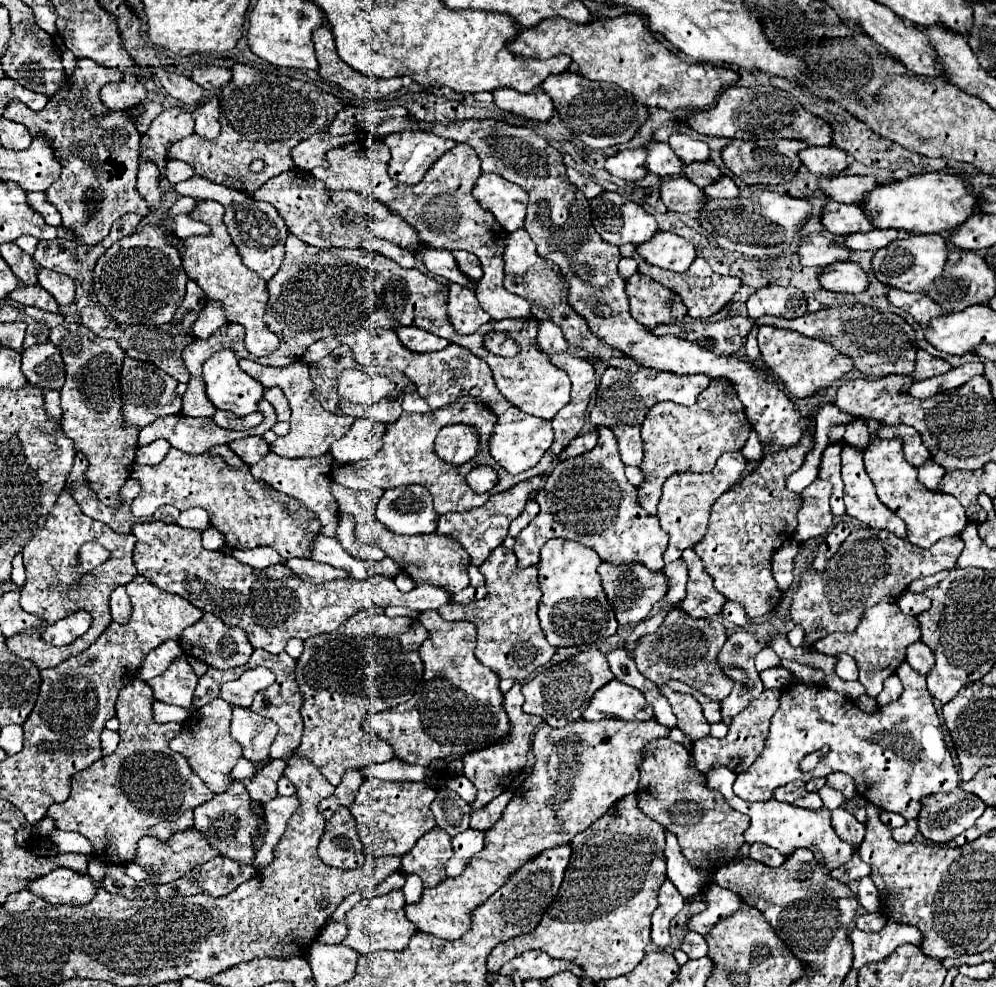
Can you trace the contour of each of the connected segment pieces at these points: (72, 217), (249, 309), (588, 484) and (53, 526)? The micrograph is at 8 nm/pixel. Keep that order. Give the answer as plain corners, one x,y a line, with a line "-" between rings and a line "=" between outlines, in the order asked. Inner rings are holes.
76,60
74,72
68,76
64,86
50,98
44,110
30,110
24,102
14,100
4,110
8,120
24,124
32,136
44,134
62,160
62,176
48,190
48,202
52,202
62,214
62,226
72,230
80,242
98,244
102,242
112,222
124,214
140,214
146,218
148,206
136,192
136,164
140,158
140,132
132,120
130,110
110,110
100,100
100,90
110,82
120,82
124,74
118,68
104,68
92,60
-
96,190
100,196
100,208
96,220
86,220
84,192
=
202,200
196,204
196,208
190,214
194,220
200,220
212,228
210,236
194,236
184,240
186,252
182,256
184,268
188,276
206,292
210,300
220,300
226,308
228,322
238,322
246,328
246,348
254,356
268,356
278,348
278,336
268,330
264,322
266,302
268,302
268,290
266,282
256,276
256,272
246,270
242,266
242,260
236,252
236,246
232,244
232,238
226,232
226,226
222,222
224,206
216,200
=
598,428
598,446
594,450
556,464
536,502
540,504
538,516
518,534
512,548
520,566
536,564
540,548
550,538
568,538
596,550
604,562
642,562
650,570
664,568
662,554
668,536
660,530
656,516
648,516
640,508
636,488
624,476
616,438
608,428
=
64,488
60,494
60,500
56,500
56,508
48,514
48,520
44,528
26,544
24,548
24,566
28,572
28,580
24,584
20,606
26,612
36,612
44,620
58,620
60,616
66,616
72,610
88,610
92,614
90,630
70,642
68,646
52,646
44,642
40,636
12,636
6,638
6,646
12,654
34,662
36,668
52,668
60,660
66,660
68,656
74,656
76,652
82,652
110,622
110,606
108,598
112,588
118,584
128,584
136,576
136,568
132,562
132,548
136,538
132,534
118,534
108,524
88,518
80,504
74,500
72,490
-
86,542
98,542
104,548
108,548
110,558
96,566
92,572
80,574
80,546

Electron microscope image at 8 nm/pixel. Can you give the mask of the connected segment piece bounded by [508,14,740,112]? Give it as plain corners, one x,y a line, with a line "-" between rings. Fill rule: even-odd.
622,14
618,18
594,20
588,24
576,24
570,20
544,20
544,24
540,24
540,28
522,28
520,36
516,36
516,40
512,44
508,44
508,48
512,48
512,52
518,56
536,58
536,60
548,60
554,54
568,54
578,64
580,74
588,76
588,80
618,84
626,92
632,92
636,96
636,100
640,100
640,104
664,108
668,112
682,110
682,108
706,110
724,86
730,86
740,80
740,74
734,70
728,70
728,68
720,68
714,64
682,62
676,52
670,52
668,48
664,48
664,44
658,38
654,38
654,34
646,28
644,18
638,14

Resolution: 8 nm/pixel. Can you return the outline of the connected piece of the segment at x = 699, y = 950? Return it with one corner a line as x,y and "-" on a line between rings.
688,932
688,934
684,936
680,948
682,948
692,960
696,960
696,958
704,958
704,956
708,954
708,944
706,944
704,936
698,934
698,932

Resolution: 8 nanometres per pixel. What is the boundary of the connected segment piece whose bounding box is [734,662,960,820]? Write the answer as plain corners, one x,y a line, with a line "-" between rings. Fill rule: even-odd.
906,662
896,674
904,684
902,696
874,714
864,714
856,702
824,686
788,684
780,696
780,710
772,716
766,746
754,764
738,774
734,794
750,802
770,800
776,786
794,780
808,782
810,778
824,778
838,770
852,776
858,794
874,806
898,812
906,820
918,818
922,798
952,792
960,784
960,778
942,738
940,718
926,688
926,678
912,672
-
810,752
822,752
822,758
812,772
804,774
798,762

